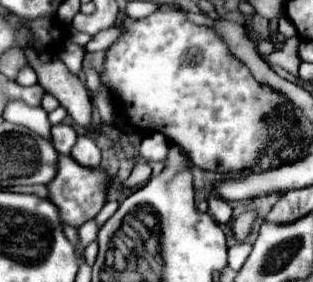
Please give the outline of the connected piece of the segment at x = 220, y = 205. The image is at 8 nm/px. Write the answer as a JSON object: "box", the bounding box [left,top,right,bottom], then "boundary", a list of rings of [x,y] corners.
{"box":[206,193,232,223],"boundary":[[[210,193],[206,201],[208,201],[208,211],[215,221],[228,223],[232,219],[232,207],[222,197],[218,197],[216,193]]]}

